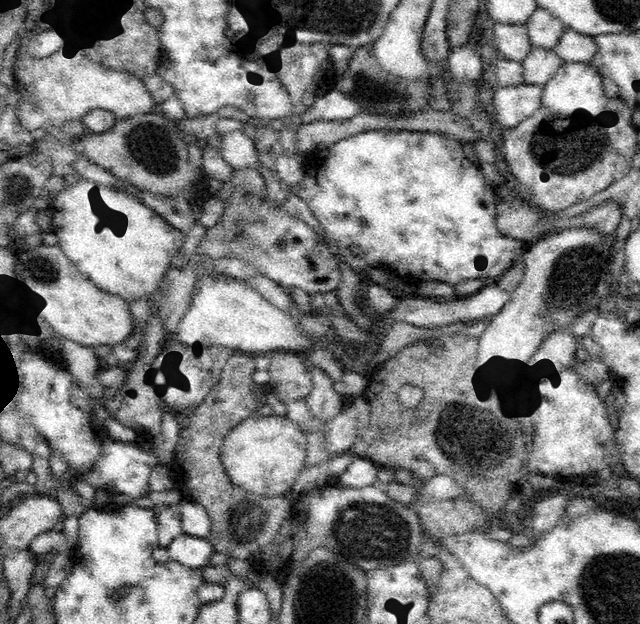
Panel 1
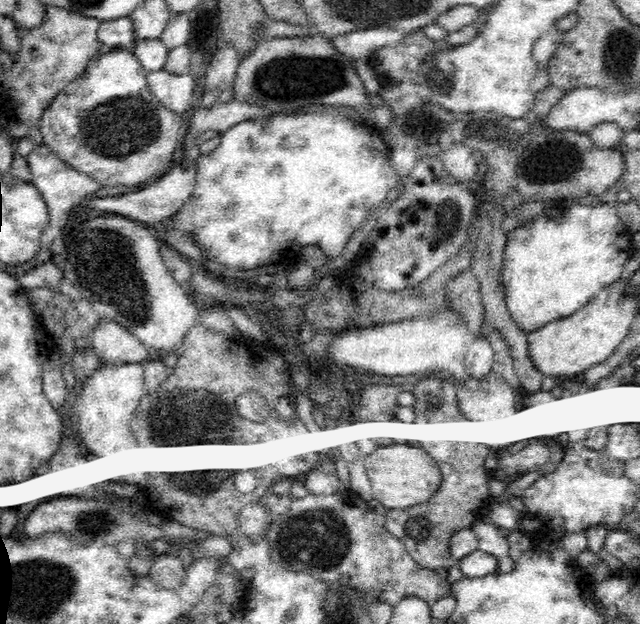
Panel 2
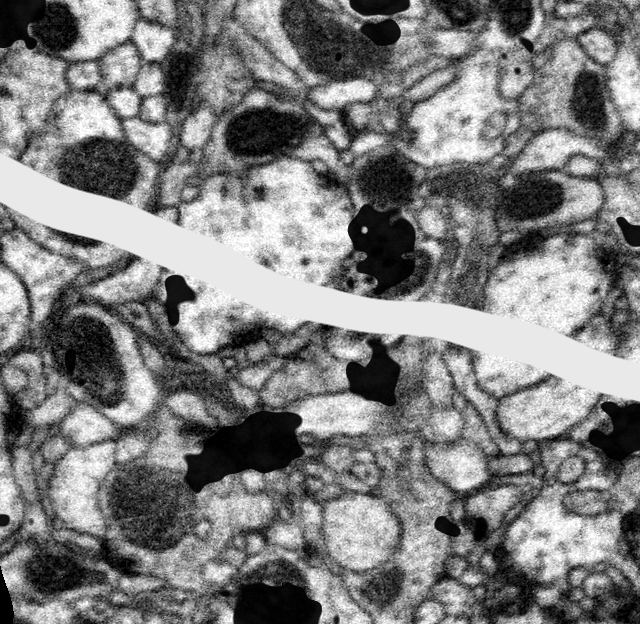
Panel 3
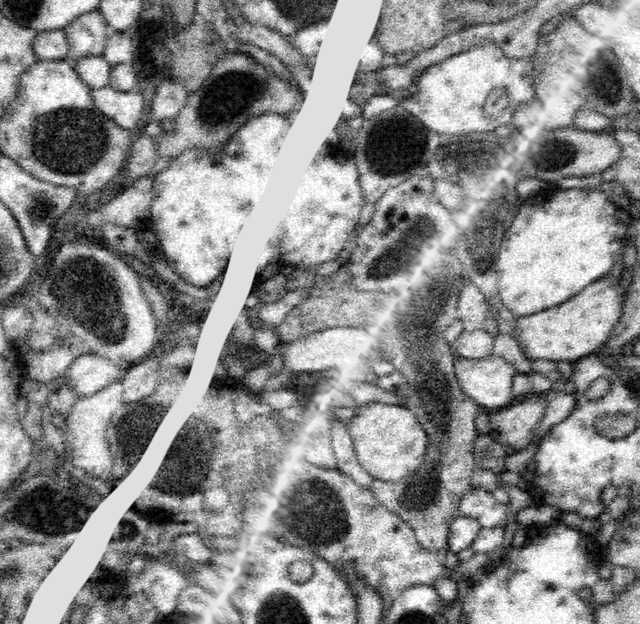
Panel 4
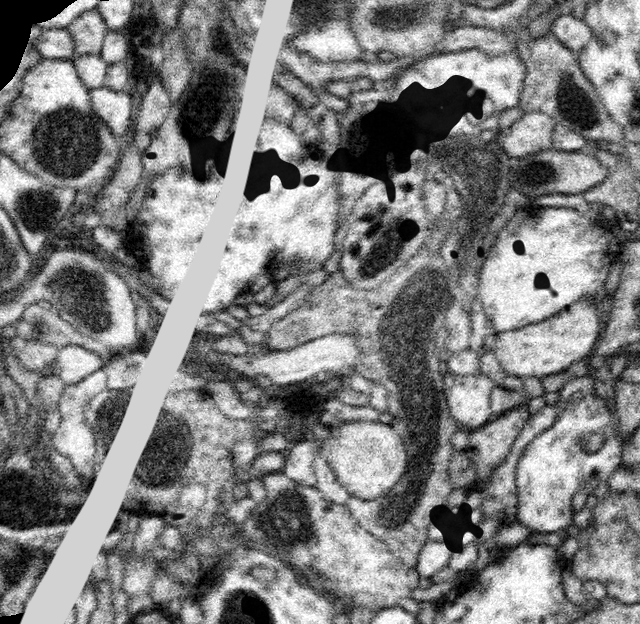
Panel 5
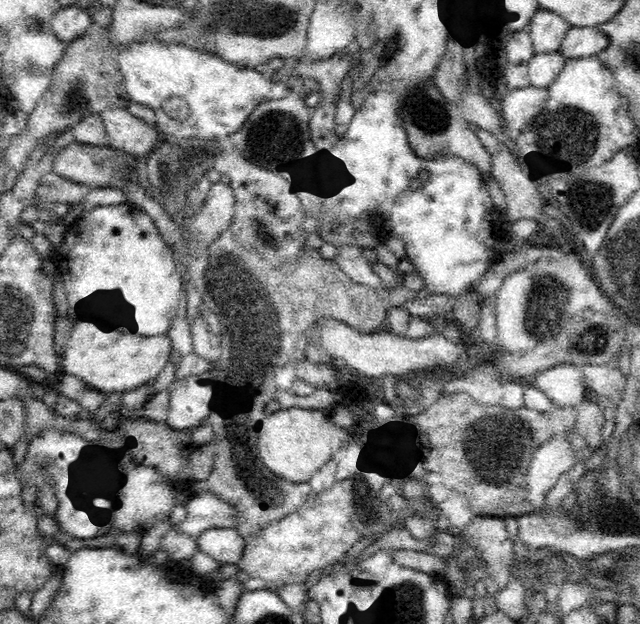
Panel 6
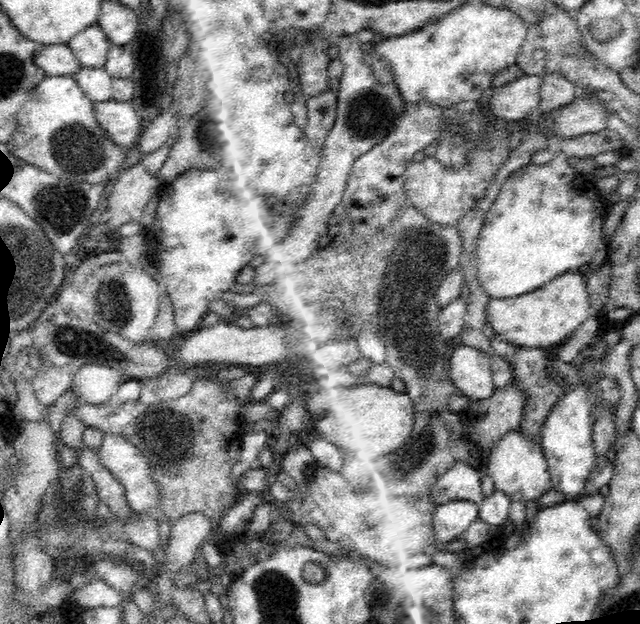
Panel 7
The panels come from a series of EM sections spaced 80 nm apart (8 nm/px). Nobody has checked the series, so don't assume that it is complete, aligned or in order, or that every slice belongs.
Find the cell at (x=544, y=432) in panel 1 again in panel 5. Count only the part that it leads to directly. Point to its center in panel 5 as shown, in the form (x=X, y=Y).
(x=73, y=436)

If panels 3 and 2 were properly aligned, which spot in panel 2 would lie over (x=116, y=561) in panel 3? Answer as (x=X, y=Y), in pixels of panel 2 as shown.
(x=157, y=511)

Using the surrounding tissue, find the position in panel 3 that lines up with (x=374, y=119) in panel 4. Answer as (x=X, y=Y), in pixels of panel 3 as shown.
(x=364, y=153)

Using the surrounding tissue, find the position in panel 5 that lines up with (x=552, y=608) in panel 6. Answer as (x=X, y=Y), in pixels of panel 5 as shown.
(x=98, y=612)

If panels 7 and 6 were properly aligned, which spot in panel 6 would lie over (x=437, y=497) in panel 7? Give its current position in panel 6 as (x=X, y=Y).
(x=237, y=523)

